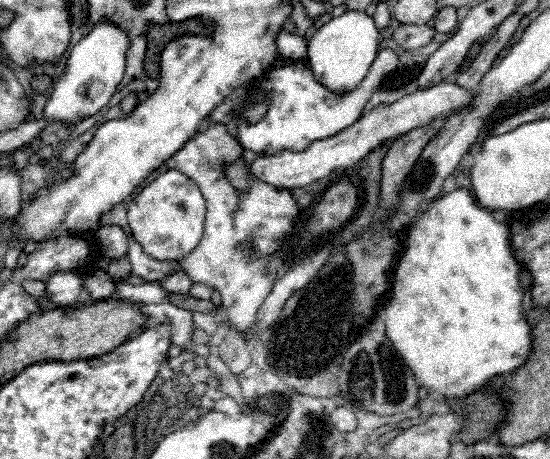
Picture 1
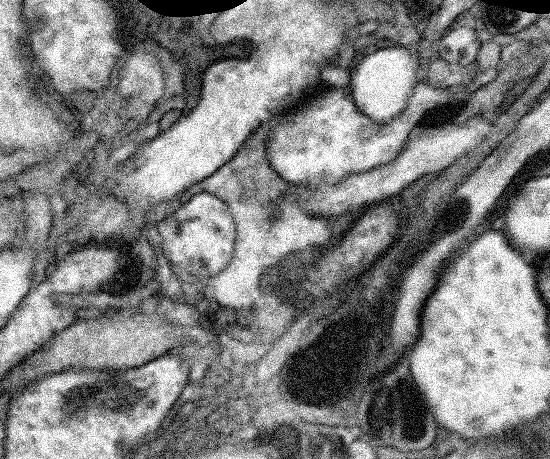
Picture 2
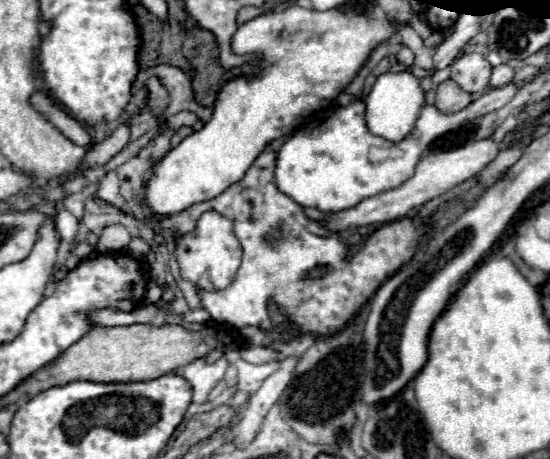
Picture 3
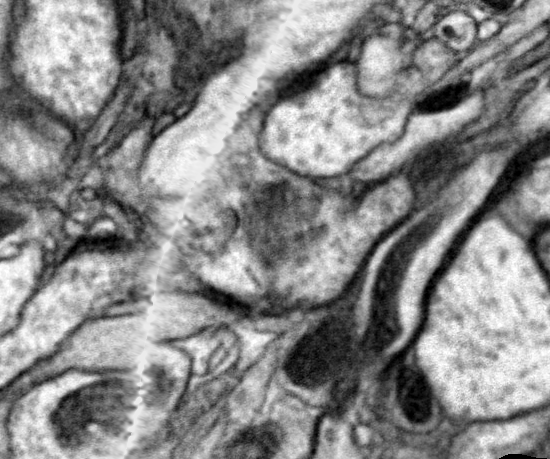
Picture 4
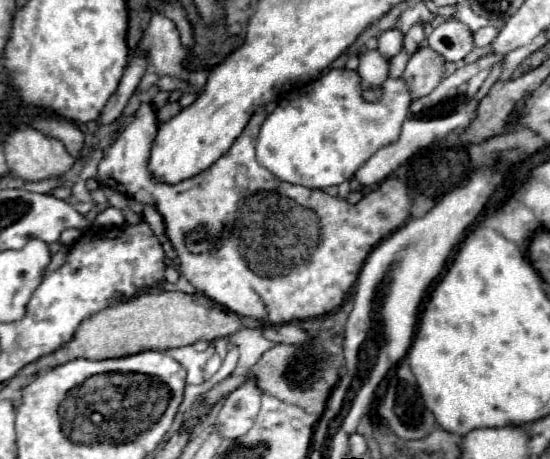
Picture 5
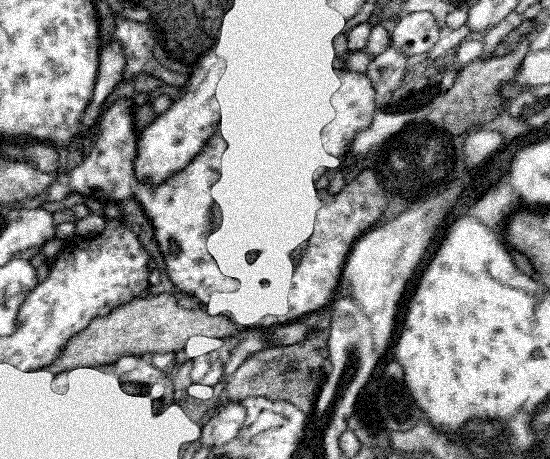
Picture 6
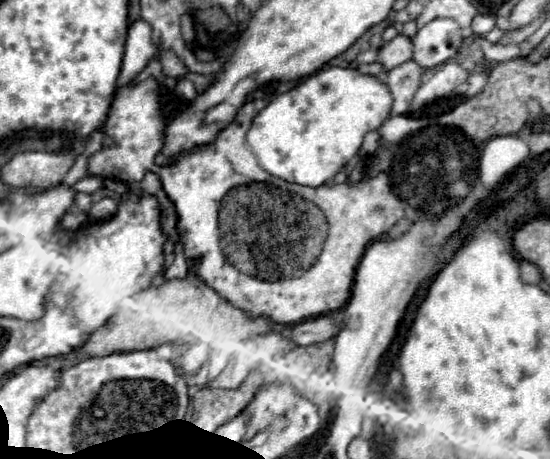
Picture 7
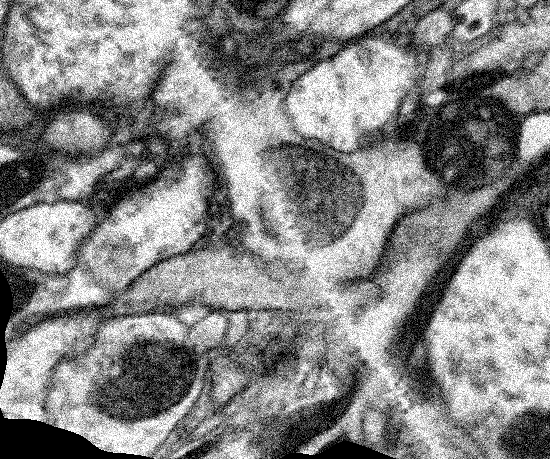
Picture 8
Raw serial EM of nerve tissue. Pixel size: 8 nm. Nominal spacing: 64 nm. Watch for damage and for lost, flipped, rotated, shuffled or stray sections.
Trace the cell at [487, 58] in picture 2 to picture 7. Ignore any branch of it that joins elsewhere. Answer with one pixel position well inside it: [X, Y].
[483, 23]

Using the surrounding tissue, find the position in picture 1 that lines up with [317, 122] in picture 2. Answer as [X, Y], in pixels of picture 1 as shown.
[278, 92]

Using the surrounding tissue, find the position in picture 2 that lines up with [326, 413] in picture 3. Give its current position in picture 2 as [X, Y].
[321, 392]

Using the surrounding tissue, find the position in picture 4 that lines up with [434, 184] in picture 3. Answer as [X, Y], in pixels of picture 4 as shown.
[425, 142]

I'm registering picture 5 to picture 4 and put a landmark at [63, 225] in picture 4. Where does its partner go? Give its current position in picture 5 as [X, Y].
[67, 216]

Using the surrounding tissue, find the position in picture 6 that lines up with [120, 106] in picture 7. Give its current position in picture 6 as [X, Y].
[99, 119]

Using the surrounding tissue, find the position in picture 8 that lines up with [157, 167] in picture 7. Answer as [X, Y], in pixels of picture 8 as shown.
[202, 135]

